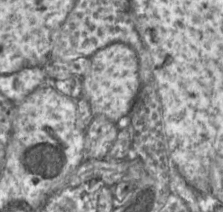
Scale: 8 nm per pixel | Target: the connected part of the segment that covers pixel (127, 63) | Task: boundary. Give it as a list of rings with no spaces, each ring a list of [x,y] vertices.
[[[120,42],[99,49],[90,58],[89,72],[82,78],[82,96],[89,102],[93,115],[104,115],[118,124],[126,120],[142,87],[136,52]]]

